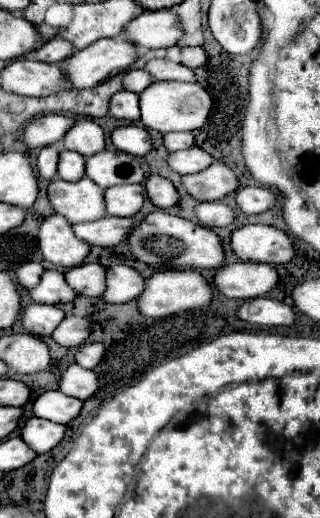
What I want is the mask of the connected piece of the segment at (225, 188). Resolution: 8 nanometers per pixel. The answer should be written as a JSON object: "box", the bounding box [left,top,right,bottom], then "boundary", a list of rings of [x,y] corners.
{"box":[182,162,238,202],"boundary":[[[214,162],[202,172],[182,176],[182,186],[198,202],[222,200],[238,188],[238,178],[226,164]]]}

